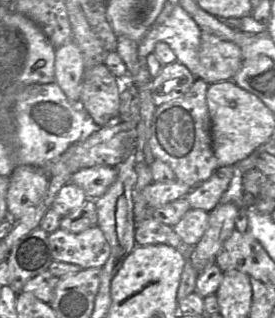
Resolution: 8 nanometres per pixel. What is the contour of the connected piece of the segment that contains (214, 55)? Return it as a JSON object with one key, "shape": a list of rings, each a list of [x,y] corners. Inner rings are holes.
{"shape":[[[202,31],[199,47],[199,78],[209,84],[232,80],[240,70],[242,60],[242,51],[238,45]]]}

